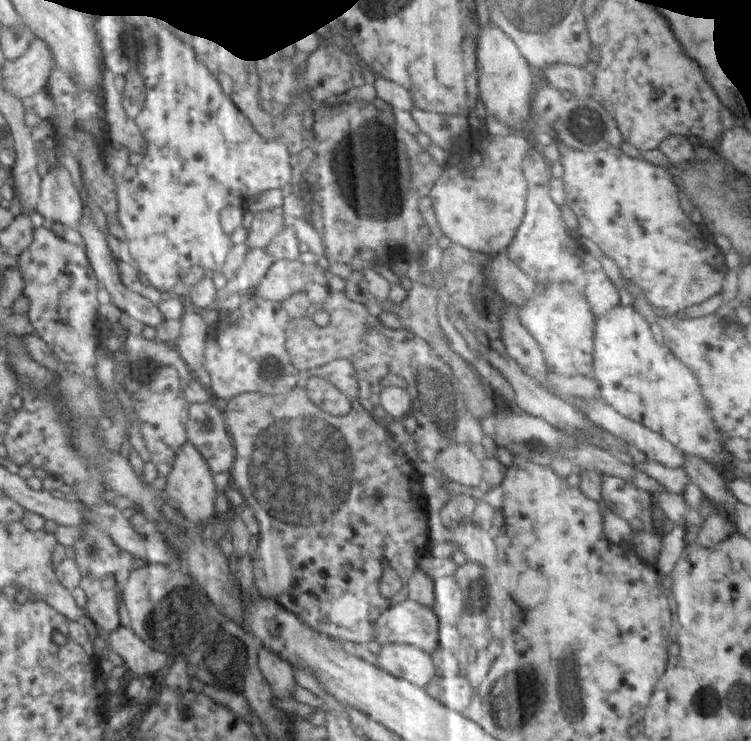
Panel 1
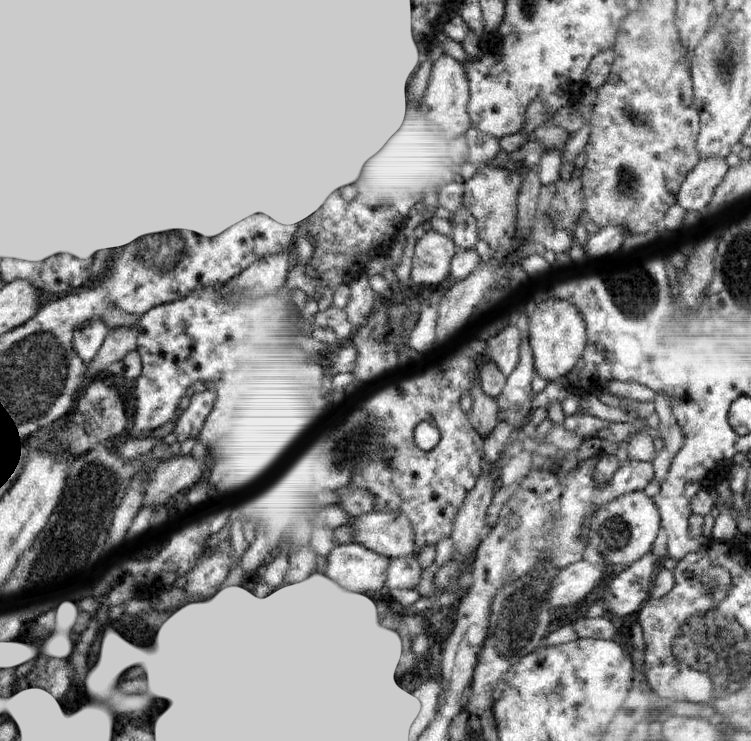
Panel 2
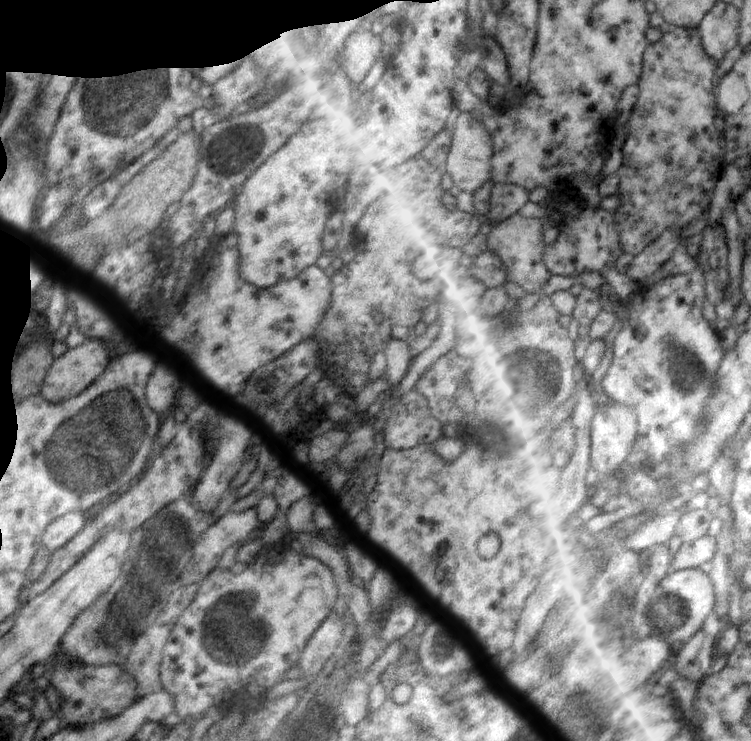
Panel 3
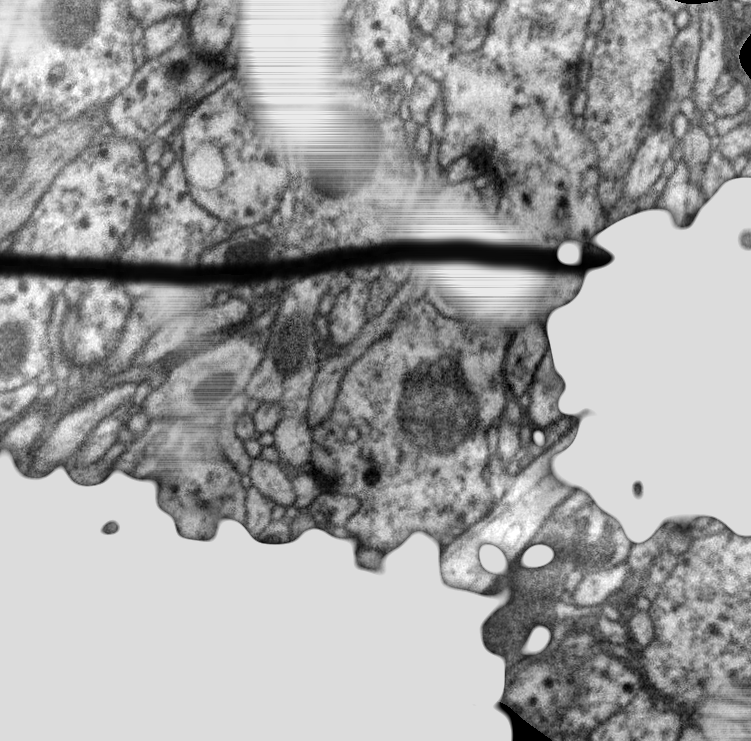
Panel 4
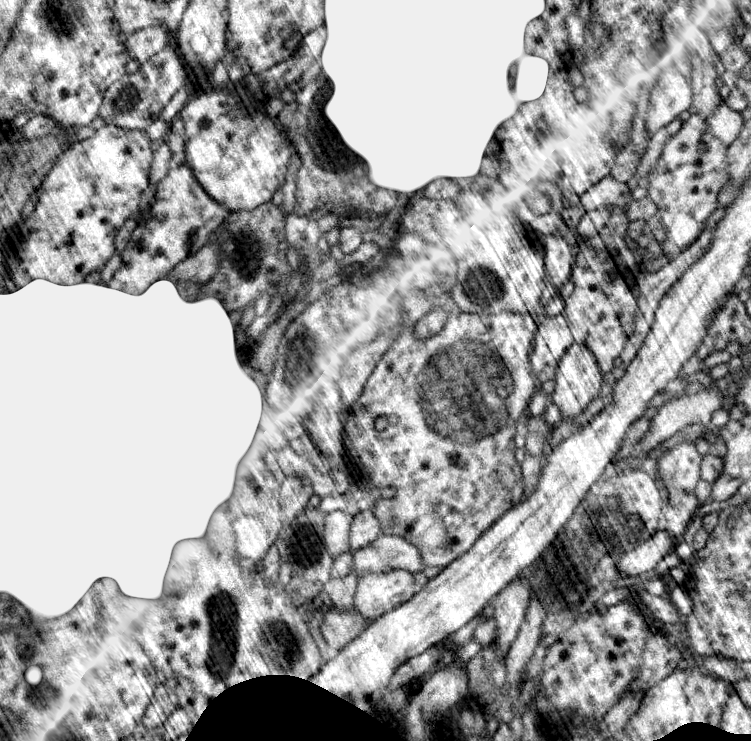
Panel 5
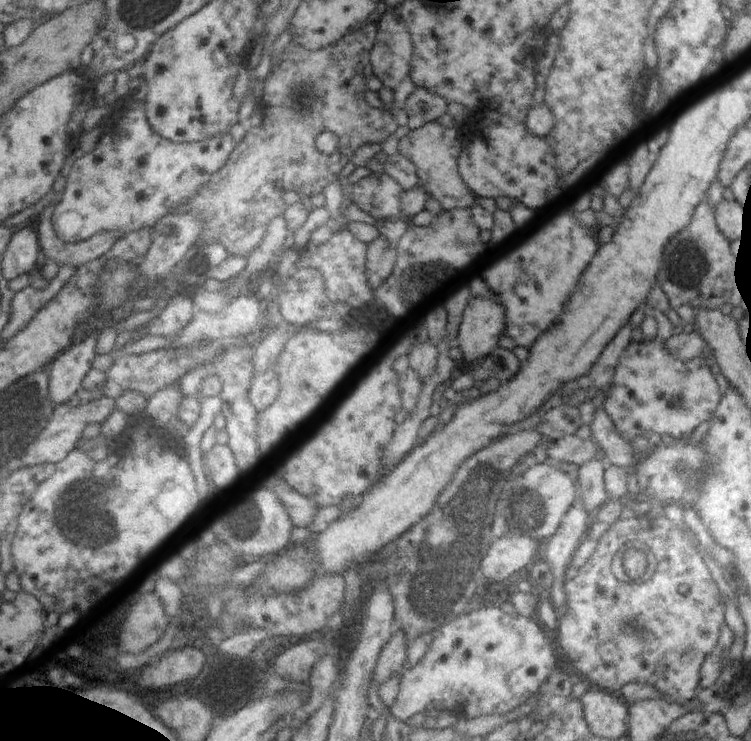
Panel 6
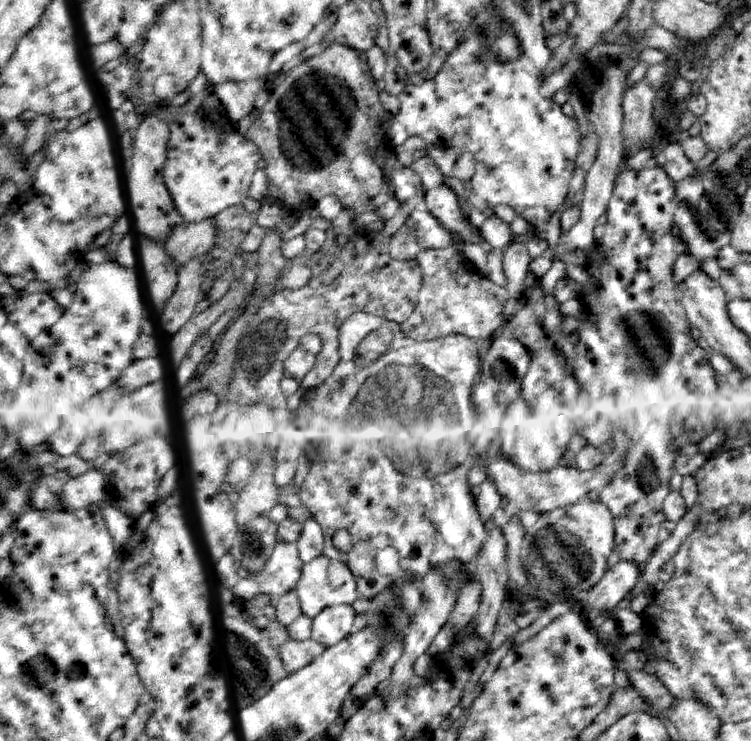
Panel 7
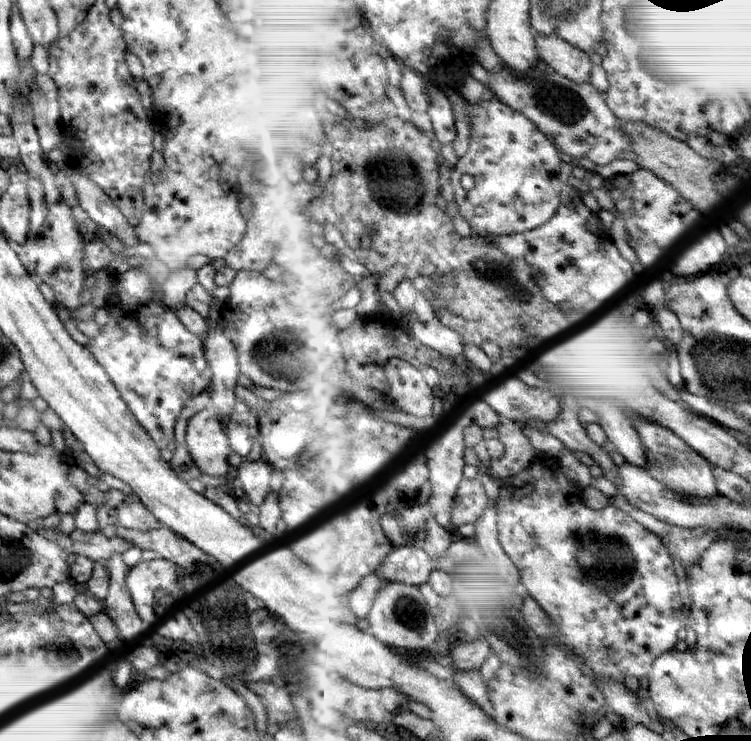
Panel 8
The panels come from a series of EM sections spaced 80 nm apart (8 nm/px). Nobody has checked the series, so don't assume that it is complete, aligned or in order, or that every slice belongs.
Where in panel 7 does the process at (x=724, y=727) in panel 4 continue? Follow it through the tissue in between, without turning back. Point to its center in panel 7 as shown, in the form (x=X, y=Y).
(x=699, y=724)

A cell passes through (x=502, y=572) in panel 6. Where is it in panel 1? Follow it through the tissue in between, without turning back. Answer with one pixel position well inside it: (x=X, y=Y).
(x=143, y=661)

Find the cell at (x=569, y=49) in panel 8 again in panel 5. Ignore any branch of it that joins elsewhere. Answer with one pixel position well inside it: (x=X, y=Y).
(x=144, y=45)

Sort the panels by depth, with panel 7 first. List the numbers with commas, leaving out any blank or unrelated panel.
7, 1, 5, 4, 8, 6, 3, 2

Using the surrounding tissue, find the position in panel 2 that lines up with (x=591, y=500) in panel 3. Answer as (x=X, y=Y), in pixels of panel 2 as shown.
(x=536, y=414)

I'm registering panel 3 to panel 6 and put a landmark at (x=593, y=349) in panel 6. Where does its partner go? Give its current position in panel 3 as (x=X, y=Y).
(x=716, y=450)

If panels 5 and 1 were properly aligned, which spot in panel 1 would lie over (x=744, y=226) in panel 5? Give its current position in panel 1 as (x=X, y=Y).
(x=2, y=340)

